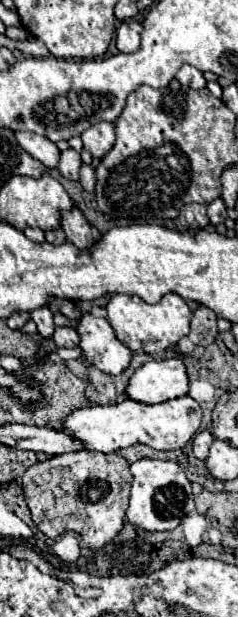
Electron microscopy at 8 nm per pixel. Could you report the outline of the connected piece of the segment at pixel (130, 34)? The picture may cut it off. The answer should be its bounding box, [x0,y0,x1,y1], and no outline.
[117,20,141,52]

